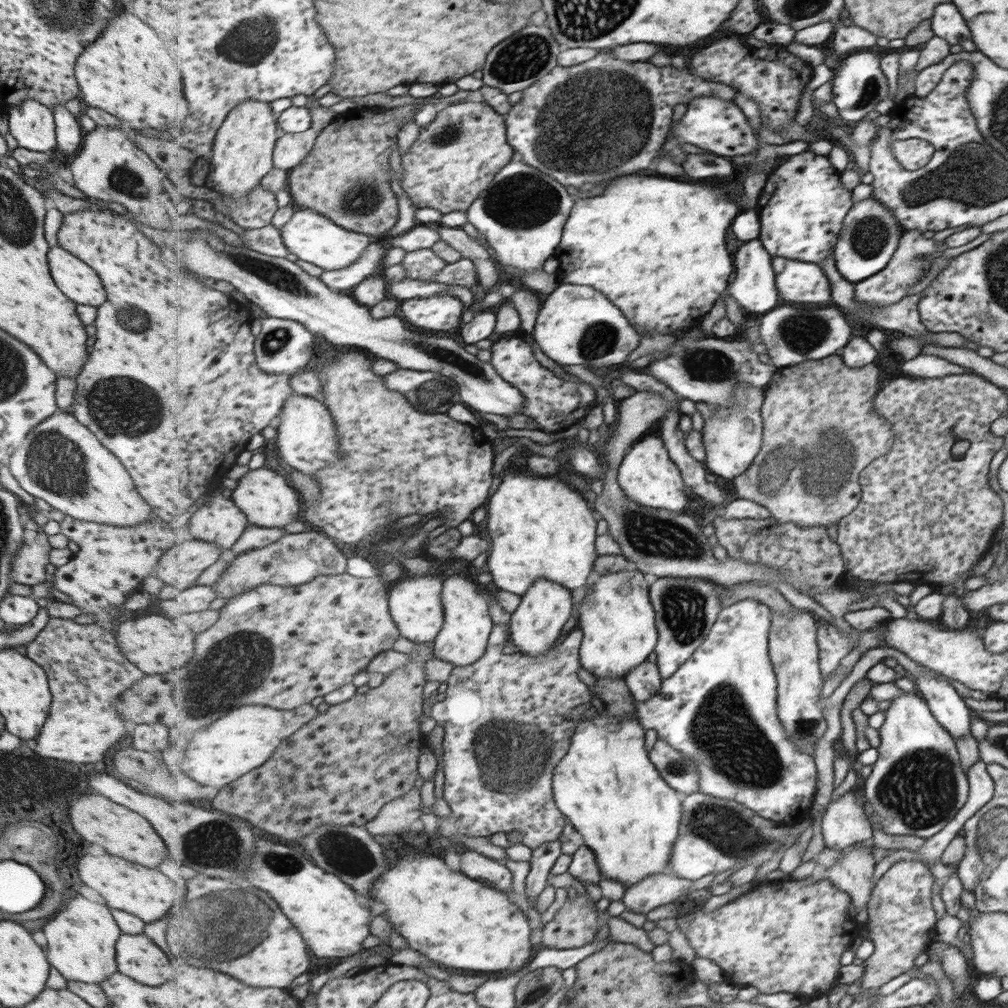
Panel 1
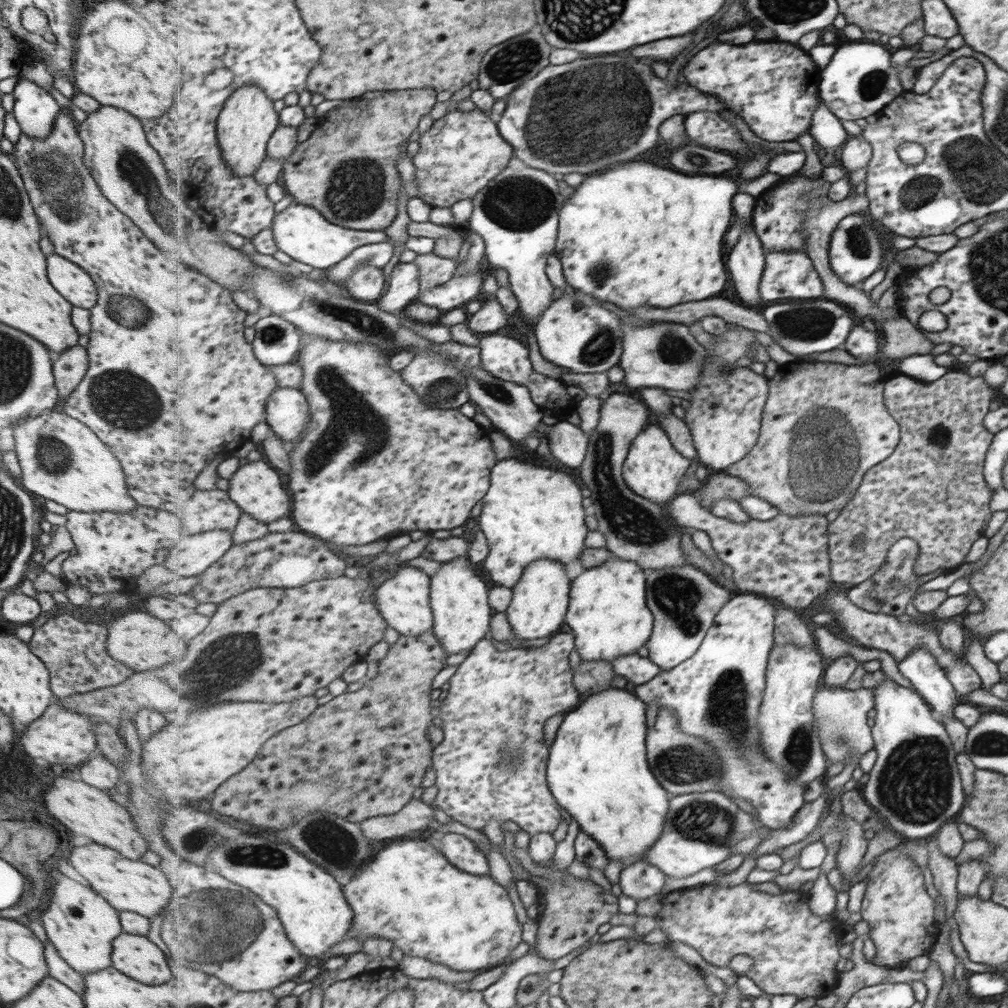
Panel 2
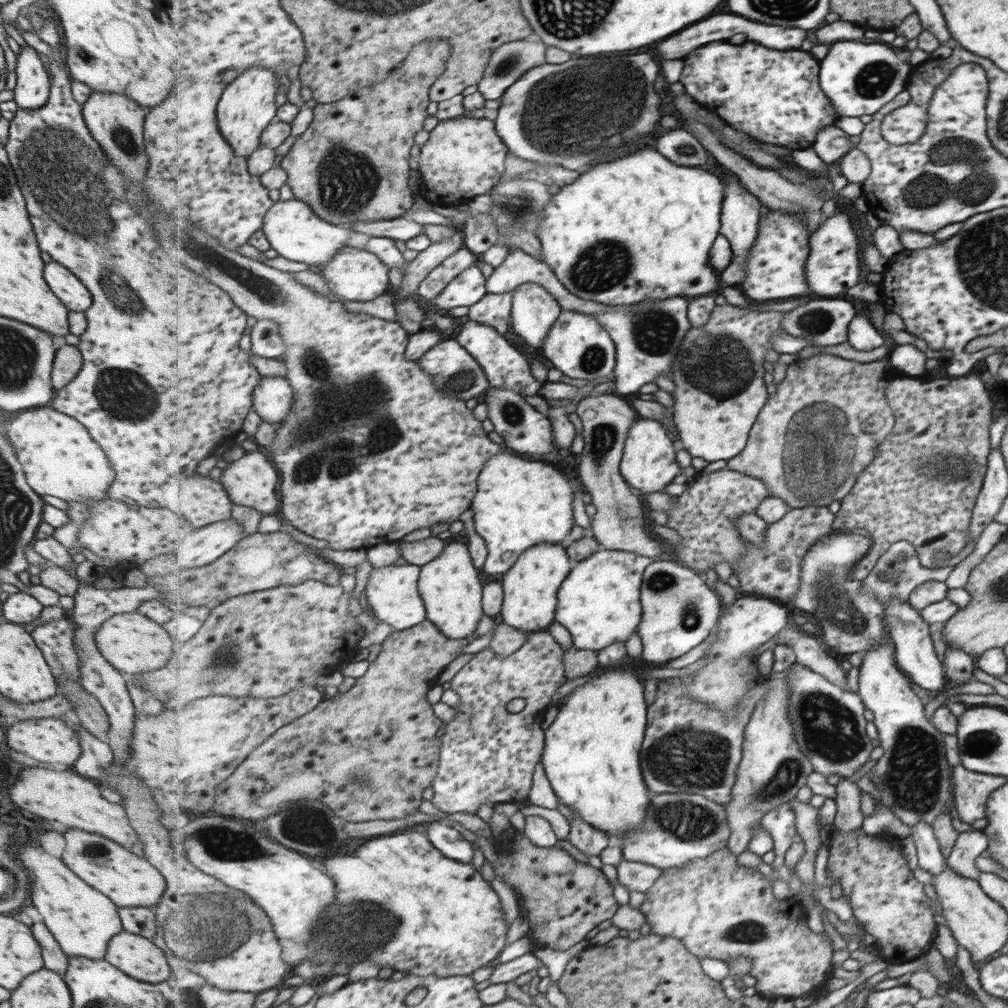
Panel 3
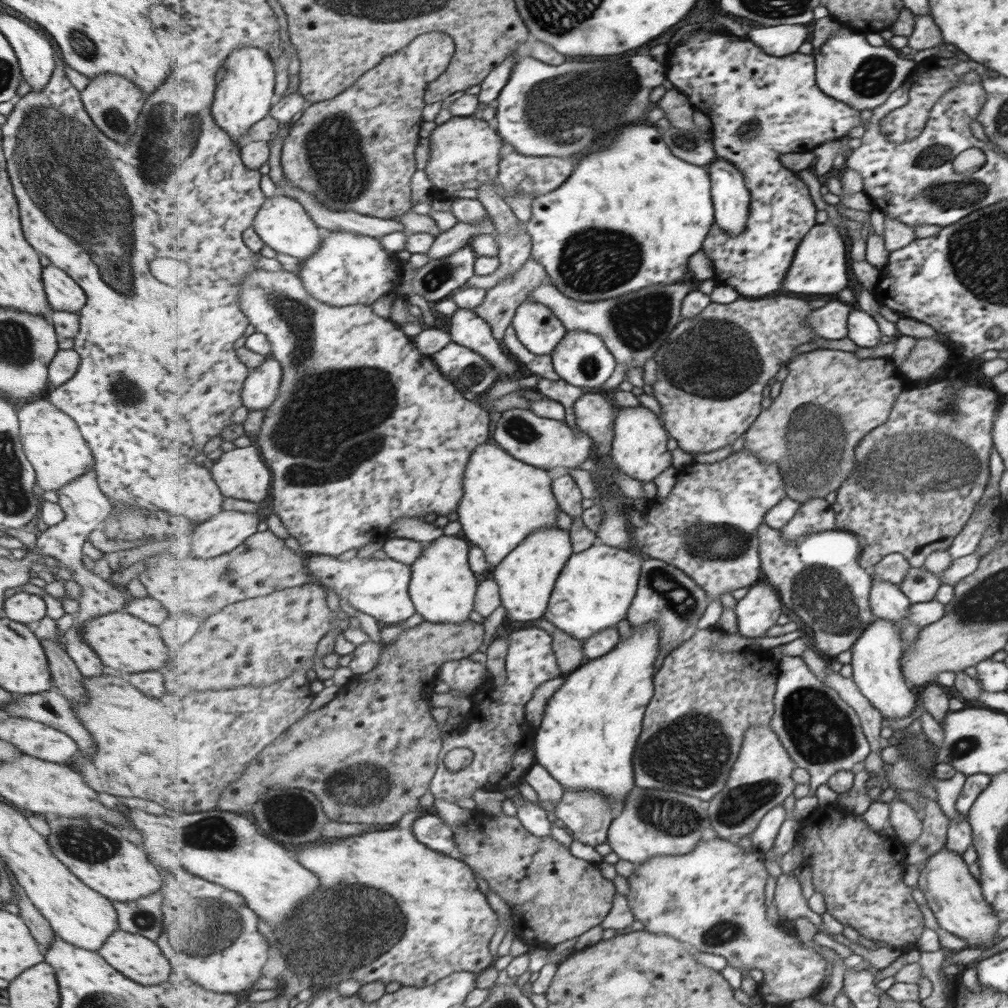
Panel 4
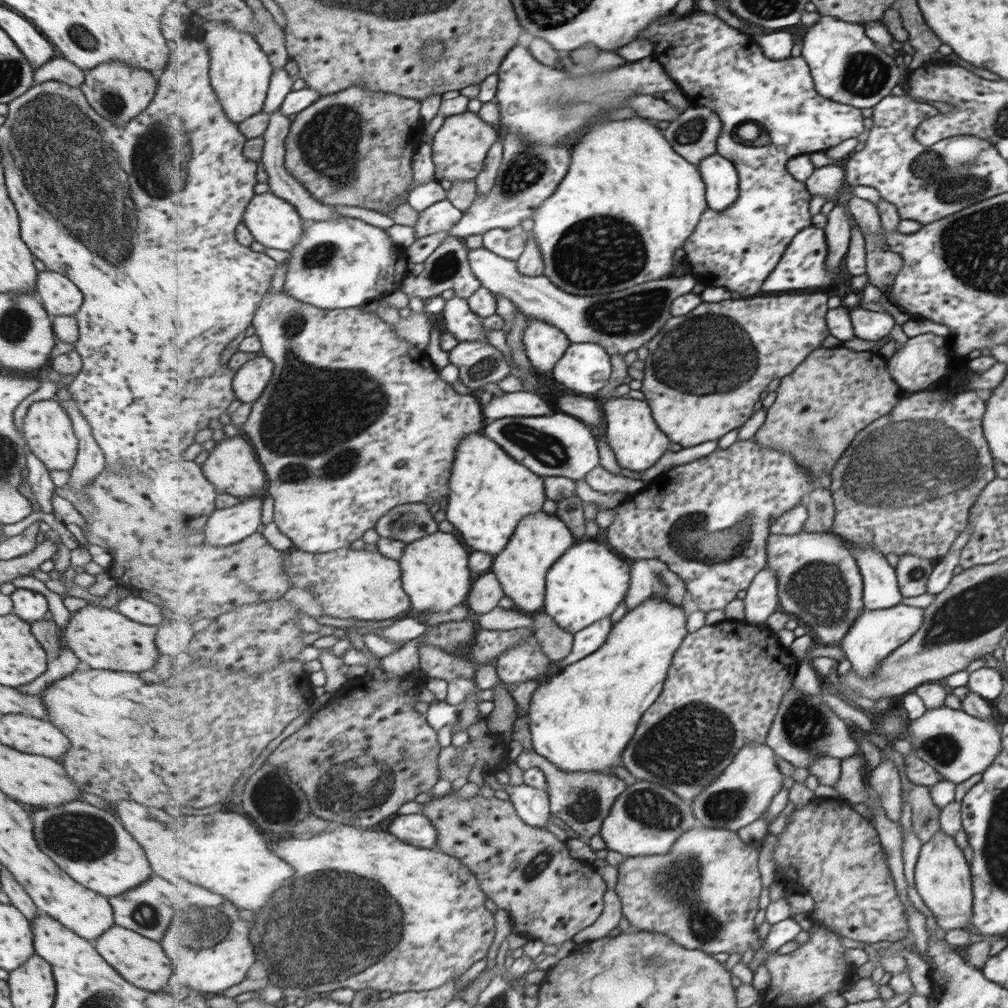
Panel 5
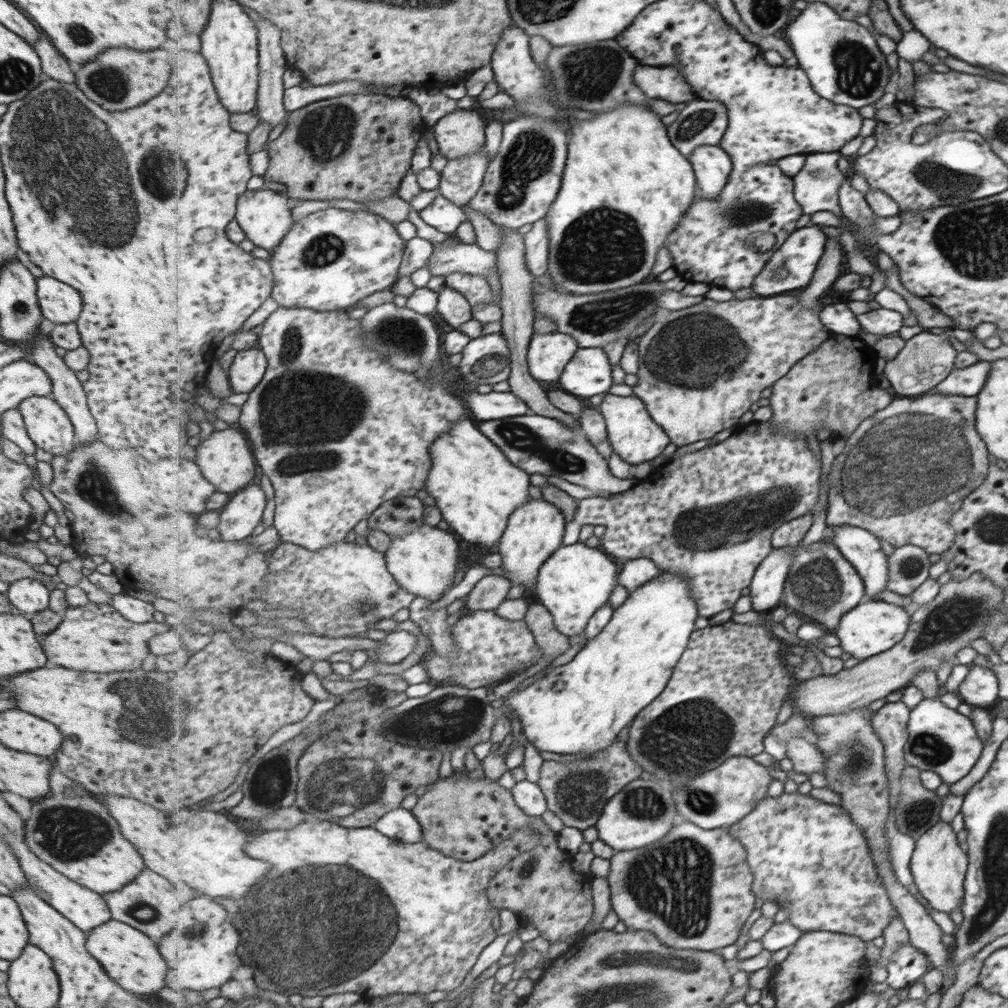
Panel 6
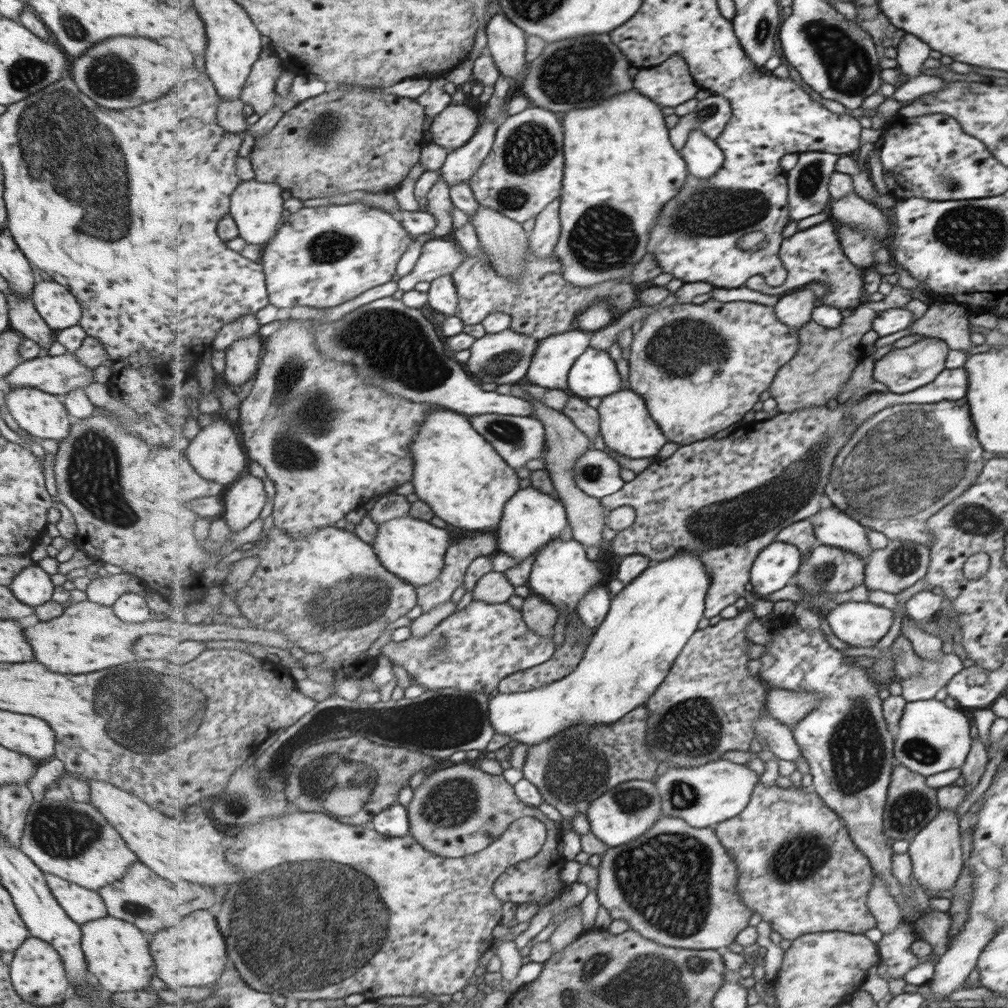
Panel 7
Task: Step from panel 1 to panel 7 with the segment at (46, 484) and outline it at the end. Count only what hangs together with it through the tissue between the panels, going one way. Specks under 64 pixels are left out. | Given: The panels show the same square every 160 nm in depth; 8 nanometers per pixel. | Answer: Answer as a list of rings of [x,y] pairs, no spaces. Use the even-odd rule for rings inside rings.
[[[26,386],[13,387],[4,395],[4,404],[18,427],[39,440],[51,438],[59,442],[68,435],[72,420],[61,404],[60,395],[52,395],[41,389]]]

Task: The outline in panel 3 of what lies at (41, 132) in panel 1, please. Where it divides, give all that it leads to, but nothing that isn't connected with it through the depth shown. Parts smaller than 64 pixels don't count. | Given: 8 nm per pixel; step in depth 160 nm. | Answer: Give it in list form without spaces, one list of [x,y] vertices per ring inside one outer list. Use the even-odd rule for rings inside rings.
[[[20,46],[16,56],[16,83],[12,90],[12,99],[18,108],[39,108],[48,97],[50,81],[48,74],[32,46]]]

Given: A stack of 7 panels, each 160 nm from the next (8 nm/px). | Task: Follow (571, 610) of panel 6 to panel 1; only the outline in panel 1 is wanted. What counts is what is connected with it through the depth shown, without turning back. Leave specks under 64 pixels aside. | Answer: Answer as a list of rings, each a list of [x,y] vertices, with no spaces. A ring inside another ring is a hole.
[[[637,568],[600,575],[589,584],[576,628],[584,632],[580,646],[582,666],[597,677],[626,678],[637,665],[656,652],[659,640],[657,611],[650,599],[652,578]]]

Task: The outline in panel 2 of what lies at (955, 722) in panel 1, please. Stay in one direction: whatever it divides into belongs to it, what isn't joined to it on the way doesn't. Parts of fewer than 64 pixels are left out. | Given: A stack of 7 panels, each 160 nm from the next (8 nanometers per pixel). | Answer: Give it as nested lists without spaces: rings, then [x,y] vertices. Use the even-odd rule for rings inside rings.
[[[917,647],[909,651],[905,658],[898,661],[897,668],[921,694],[921,698],[929,703],[938,718],[953,714],[953,706],[957,704],[955,692],[936,658],[926,648]]]

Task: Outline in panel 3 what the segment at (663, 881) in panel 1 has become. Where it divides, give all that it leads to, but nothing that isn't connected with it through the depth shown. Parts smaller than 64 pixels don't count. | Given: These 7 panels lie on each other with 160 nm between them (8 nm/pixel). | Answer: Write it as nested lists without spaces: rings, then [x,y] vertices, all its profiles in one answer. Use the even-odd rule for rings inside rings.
[[[626,859],[616,868],[618,881],[629,892],[647,893],[662,875],[662,868]]]

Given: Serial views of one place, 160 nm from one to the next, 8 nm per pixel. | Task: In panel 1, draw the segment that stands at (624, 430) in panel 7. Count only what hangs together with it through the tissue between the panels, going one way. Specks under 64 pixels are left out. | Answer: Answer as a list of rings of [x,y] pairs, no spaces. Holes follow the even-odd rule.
[[[647,435],[637,441],[624,458],[619,468],[619,484],[639,504],[685,513],[691,496],[687,493],[687,484],[676,461],[672,459],[662,436]]]

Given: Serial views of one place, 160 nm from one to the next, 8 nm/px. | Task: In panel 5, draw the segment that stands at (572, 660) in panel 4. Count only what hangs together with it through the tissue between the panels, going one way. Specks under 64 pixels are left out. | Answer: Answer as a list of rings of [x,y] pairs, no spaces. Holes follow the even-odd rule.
[[[544,610],[531,615],[535,621],[534,635],[541,643],[543,652],[553,661],[562,661],[571,654],[574,634],[557,625]]]

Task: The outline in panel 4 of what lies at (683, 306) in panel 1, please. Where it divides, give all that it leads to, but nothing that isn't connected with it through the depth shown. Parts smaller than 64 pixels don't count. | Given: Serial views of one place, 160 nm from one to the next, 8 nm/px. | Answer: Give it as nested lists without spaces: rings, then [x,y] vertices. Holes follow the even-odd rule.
[[[627,126],[619,136],[611,142],[611,146],[605,146],[589,156],[585,156],[573,174],[556,191],[537,197],[531,203],[531,217],[525,223],[528,233],[533,241],[532,257],[545,266],[549,280],[560,288],[567,296],[580,301],[600,301],[617,296],[623,296],[635,290],[641,290],[649,285],[675,284],[687,281],[689,272],[689,258],[697,254],[704,247],[711,227],[716,222],[716,212],[712,199],[712,177],[701,165],[691,164],[689,161],[679,158],[665,143],[666,135],[653,126]]]

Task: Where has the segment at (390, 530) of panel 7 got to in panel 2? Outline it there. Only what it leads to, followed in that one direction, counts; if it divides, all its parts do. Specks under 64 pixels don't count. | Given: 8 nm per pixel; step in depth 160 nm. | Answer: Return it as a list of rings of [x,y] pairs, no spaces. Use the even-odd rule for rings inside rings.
[[[467,556],[443,563],[432,576],[434,631],[449,654],[472,651],[489,632],[495,610],[489,602],[487,588],[487,582],[483,582],[478,568],[469,563]]]

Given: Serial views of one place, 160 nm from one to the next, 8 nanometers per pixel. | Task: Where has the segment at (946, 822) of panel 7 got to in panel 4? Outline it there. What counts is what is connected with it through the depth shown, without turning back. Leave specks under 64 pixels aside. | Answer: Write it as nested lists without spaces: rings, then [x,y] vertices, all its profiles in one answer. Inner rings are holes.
[[[943,847],[937,850],[937,853],[931,854],[920,866],[918,872],[919,879],[916,885],[923,893],[926,906],[931,910],[939,927],[953,936],[967,939],[965,942],[969,946],[979,939],[995,938],[996,928],[1001,922],[984,901],[984,894],[979,890],[979,884],[967,872],[967,866],[961,860],[961,856]]]

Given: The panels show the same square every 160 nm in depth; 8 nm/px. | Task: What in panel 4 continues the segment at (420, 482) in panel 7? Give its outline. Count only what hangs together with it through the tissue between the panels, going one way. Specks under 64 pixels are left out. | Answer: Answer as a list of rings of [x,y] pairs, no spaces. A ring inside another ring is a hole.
[[[497,443],[483,444],[481,448],[477,448],[477,452],[473,452],[473,460],[469,460],[469,468],[465,470],[465,496],[461,500],[461,508],[456,510],[456,513],[466,538],[485,551],[491,568],[507,559],[533,531],[557,527],[557,512],[561,508],[556,493],[553,492],[553,482],[547,470],[517,460],[517,457],[511,456]]]

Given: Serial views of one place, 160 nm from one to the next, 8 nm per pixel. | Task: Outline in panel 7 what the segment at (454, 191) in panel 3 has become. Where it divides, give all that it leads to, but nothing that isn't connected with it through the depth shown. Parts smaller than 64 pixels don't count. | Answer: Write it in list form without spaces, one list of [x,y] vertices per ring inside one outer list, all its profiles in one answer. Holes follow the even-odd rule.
[[[449,105],[431,123],[434,144],[453,152],[471,142],[480,127],[479,115],[466,105]]]

